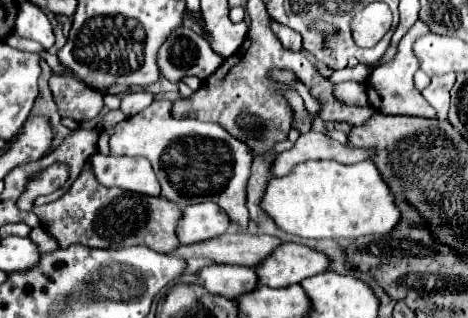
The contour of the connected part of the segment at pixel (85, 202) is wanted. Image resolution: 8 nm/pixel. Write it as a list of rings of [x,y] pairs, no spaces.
[[[91,162],[85,164],[71,190],[63,198],[39,206],[37,216],[41,226],[59,242],[59,246],[85,244],[97,248],[123,248],[143,244],[161,254],[169,254],[179,246],[175,226],[181,218],[181,210],[173,202],[161,196],[153,198],[121,188],[105,188],[97,182]]]

